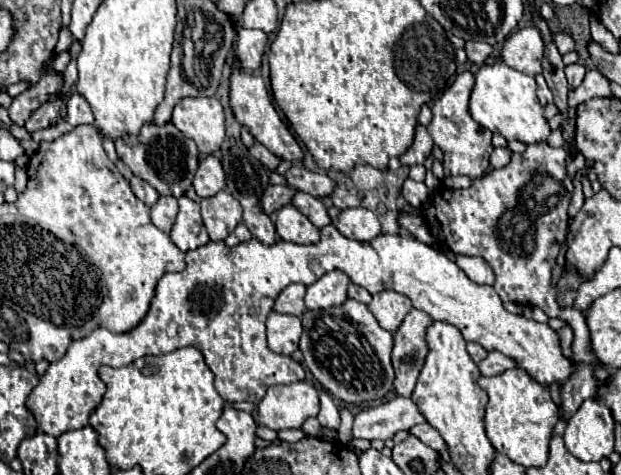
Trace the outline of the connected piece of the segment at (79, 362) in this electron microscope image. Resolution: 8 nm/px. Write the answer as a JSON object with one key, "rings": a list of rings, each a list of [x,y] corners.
{"rings":[[[327,225],[321,229],[319,243],[313,245],[295,245],[283,239],[265,245],[255,237],[237,247],[209,241],[195,251],[187,251],[185,263],[187,267],[181,273],[165,273],[159,279],[151,307],[135,329],[111,333],[105,327],[97,327],[91,335],[71,341],[65,357],[49,365],[27,401],[41,431],[59,437],[65,431],[87,425],[89,413],[105,393],[105,385],[97,375],[101,365],[125,367],[139,357],[165,355],[187,345],[203,353],[215,375],[215,389],[227,405],[239,401],[257,405],[267,387],[303,381],[301,363],[267,347],[265,319],[285,287],[291,283],[313,285],[329,271],[343,271],[351,283],[365,287],[371,295],[383,289],[407,295],[415,309],[459,327],[467,341],[477,341],[487,351],[501,351],[515,359],[521,369],[529,371],[545,387],[553,381],[565,383],[573,371],[573,363],[561,355],[553,329],[505,311],[493,287],[475,285],[455,261],[413,237],[381,233],[371,243],[359,243],[343,237],[335,225]]]}

